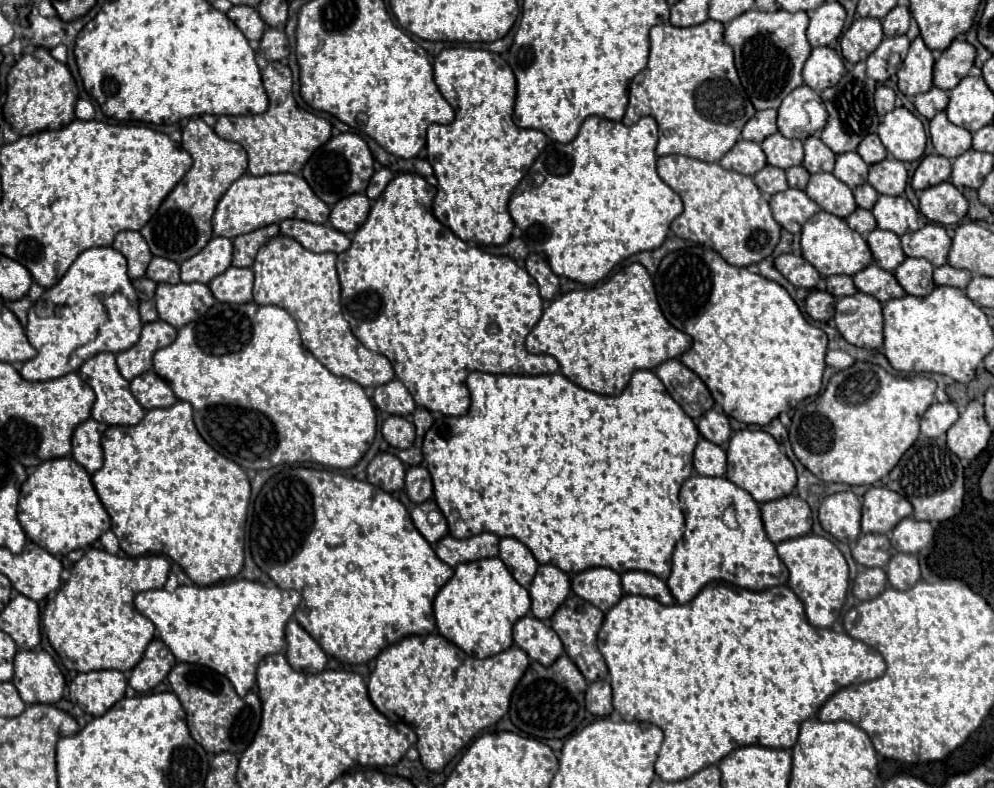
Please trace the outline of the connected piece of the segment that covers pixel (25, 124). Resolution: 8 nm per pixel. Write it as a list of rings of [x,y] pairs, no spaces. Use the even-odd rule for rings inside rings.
[[[45,48],[23,54],[7,74],[7,102],[3,106],[3,116],[19,136],[65,128],[75,120],[75,102],[77,86],[69,68],[57,62]]]

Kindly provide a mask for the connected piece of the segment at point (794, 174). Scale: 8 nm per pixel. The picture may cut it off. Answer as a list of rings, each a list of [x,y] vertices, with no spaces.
[[[793,166],[793,168],[787,170],[787,184],[789,184],[791,188],[805,190],[807,180],[809,180],[809,172],[807,172],[803,166]]]

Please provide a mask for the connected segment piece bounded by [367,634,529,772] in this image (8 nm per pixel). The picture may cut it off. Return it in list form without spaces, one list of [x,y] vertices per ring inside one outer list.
[[[441,634],[409,636],[377,656],[367,688],[379,712],[387,718],[401,718],[415,730],[421,764],[427,770],[441,772],[481,730],[493,726],[507,714],[511,692],[527,666],[529,656],[517,646],[479,660],[467,656]]]

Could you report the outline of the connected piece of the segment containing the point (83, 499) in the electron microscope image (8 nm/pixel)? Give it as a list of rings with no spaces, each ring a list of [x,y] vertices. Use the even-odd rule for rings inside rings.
[[[69,456],[45,460],[35,468],[21,486],[17,518],[27,538],[41,548],[47,548],[53,556],[65,556],[71,550],[91,546],[111,526],[111,518],[103,508],[89,474]]]

